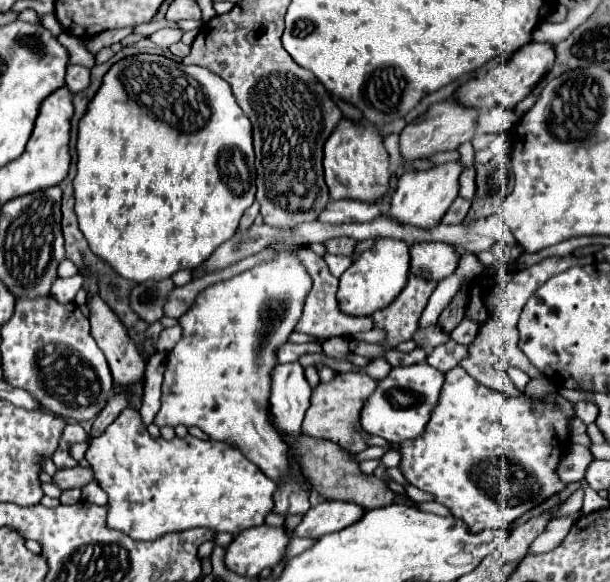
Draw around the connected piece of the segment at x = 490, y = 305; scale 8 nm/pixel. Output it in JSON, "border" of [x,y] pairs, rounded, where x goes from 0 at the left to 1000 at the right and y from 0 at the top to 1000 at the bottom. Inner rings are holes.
{"border":[[[930,438],[930,442],[903,442],[903,448],[887,448],[867,462],[857,462],[851,469],[841,469],[831,483],[825,483],[821,490],[825,493],[808,493],[805,503],[798,498],[798,478],[779,478],[767,493],[767,521],[762,529],[762,541],[769,541],[772,548],[779,548],[784,555],[785,572],[782,572],[782,582],[769,593],[769,613],[756,620],[756,631],[772,644],[779,648],[785,658],[805,665],[805,668],[815,668],[821,675],[831,675],[838,679],[838,655],[831,662],[831,634],[834,631],[851,631],[854,637],[861,637],[864,644],[880,644],[884,637],[867,624],[867,617],[861,617],[861,607],[851,600],[851,569],[848,569],[848,552],[851,552],[851,541],[864,521],[864,514],[900,479],[907,476],[910,469],[920,469],[933,459],[943,459],[943,455],[966,455],[972,452],[972,438],[962,438],[962,442],[939,442],[939,438]]]}

